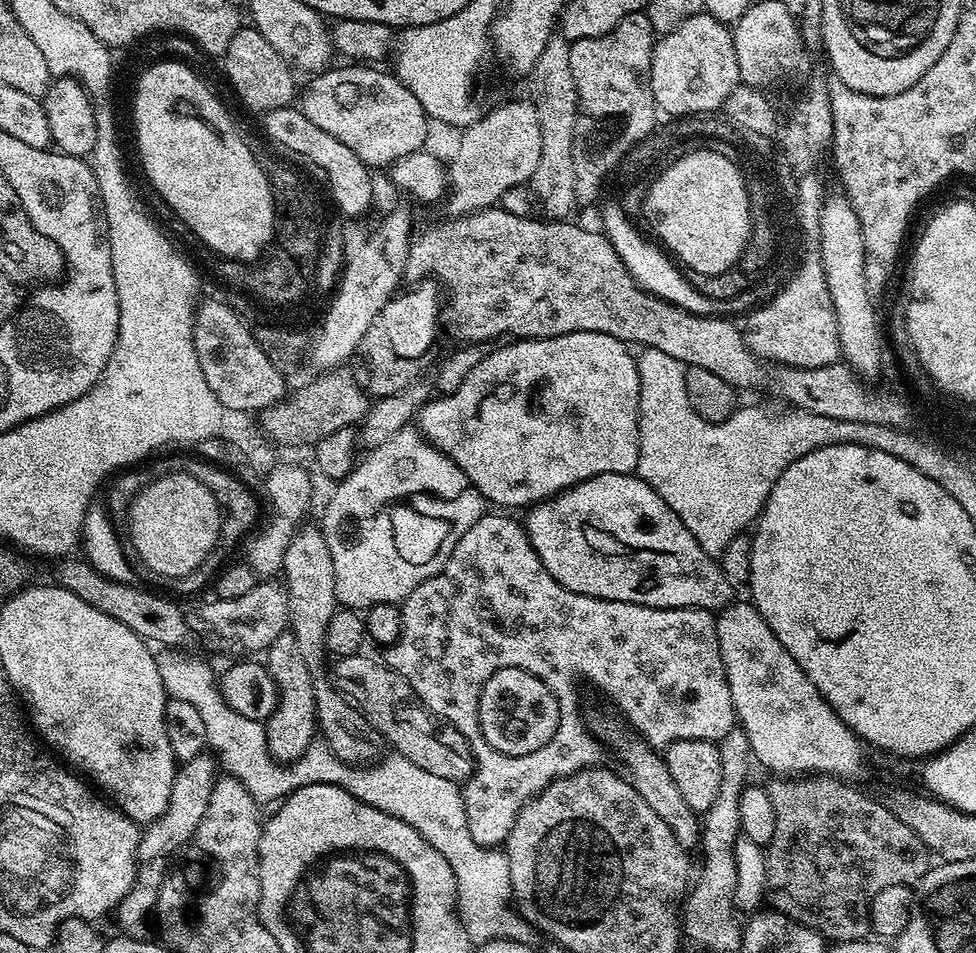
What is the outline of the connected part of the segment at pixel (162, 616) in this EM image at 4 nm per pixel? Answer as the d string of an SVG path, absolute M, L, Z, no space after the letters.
M66 558L57 563L59 566L56 580L61 587L78 595L84 602L89 602L90 606L94 606L102 614L116 618L118 622L122 622L146 642L164 644L160 646L184 646L180 644L186 643L191 638L192 628L188 625L183 610L176 605L179 603L175 599L167 595L160 596L158 595L160 593L136 584L126 586L118 583L98 573L85 559L72 559L76 558Z

